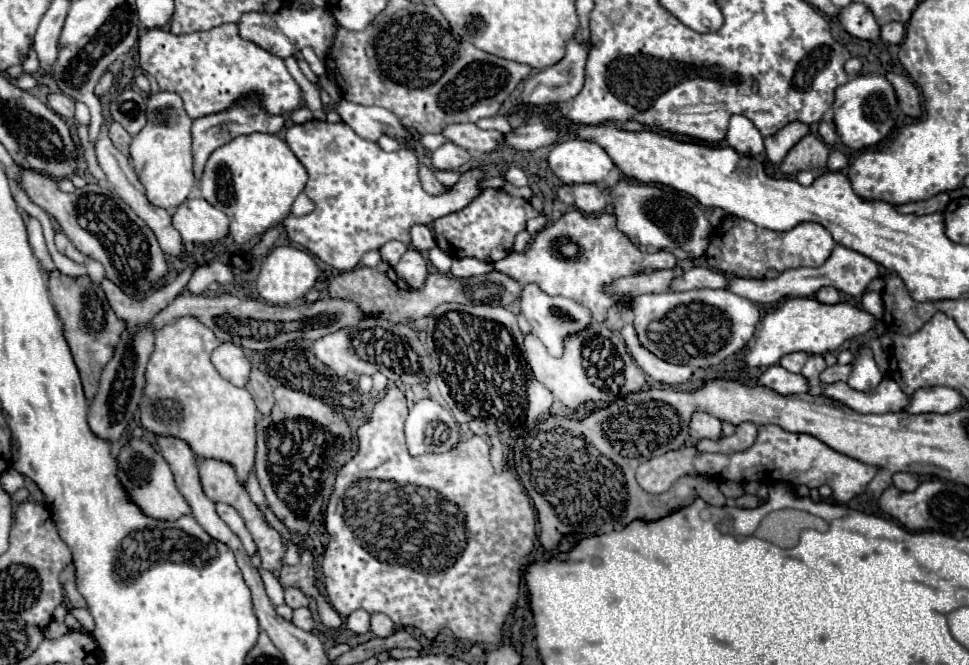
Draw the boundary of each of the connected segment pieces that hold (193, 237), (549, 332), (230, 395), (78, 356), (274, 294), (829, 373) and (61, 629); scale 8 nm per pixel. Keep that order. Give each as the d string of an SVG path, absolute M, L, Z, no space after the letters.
M188 198L172 214L172 226L186 242L212 244L228 234L228 216L204 198Z
M524 284L522 286L520 306L522 306L522 314L526 316L526 320L532 326L532 332L542 340L542 344L548 348L548 352L552 356L562 356L564 338L572 332L584 330L592 322L590 312L586 308L582 308L580 304L574 304L570 298L564 298L564 296L548 296L546 292L540 290L538 284Z
M184 316L178 322L164 326L156 332L154 352L146 366L146 384L140 402L140 424L146 432L154 436L176 436L184 440L192 452L200 458L224 460L236 468L236 476L242 484L248 482L250 472L254 470L254 454L256 454L256 404L252 396L244 388L236 388L228 380L224 380L210 362L212 350L220 344L210 328L200 324L196 318Z
M52 270L48 276L48 290L52 304L56 306L56 312L64 324L64 336L66 342L72 350L74 362L80 370L82 384L84 384L84 394L88 400L94 398L98 390L98 378L106 362L112 358L112 350L118 342L120 332L124 330L124 322L116 318L112 312L102 286L94 284L88 274L84 276L66 276L58 270Z
M278 246L264 258L256 280L256 290L270 304L288 304L300 300L316 284L318 274L320 270L310 252L296 246Z
M834 364L834 366L826 368L826 370L820 374L820 380L826 382L826 384L838 382L838 380L846 382L846 378L850 376L850 372L852 372L852 364Z
M50 622L48 624L48 628L44 630L44 636L46 638L52 638L52 640L56 640L56 638L60 638L60 636L64 636L68 632L68 628L66 628L66 624L60 624L60 622Z

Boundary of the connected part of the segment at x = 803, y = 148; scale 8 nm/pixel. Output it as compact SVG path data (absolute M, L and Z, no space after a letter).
M806 134L782 160L784 174L796 174L798 170L824 170L830 150L826 142L816 134Z

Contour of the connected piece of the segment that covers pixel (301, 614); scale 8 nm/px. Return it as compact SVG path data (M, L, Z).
M298 608L298 610L294 610L292 624L296 624L302 630L312 630L314 628L314 618L312 618L308 608Z

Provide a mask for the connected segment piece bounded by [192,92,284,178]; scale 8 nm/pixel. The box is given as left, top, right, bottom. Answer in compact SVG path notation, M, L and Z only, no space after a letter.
M252 92L252 96L244 96L244 100L236 100L236 104L232 104L232 108L226 108L224 112L214 112L212 116L200 116L200 120L194 120L194 126L192 126L196 178L200 178L208 156L216 148L228 144L230 140L234 140L236 136L242 136L242 134L252 134L252 132L276 134L278 130L282 130L282 126L284 126L282 116L268 116L268 112L260 110L260 96L256 96L256 92Z

